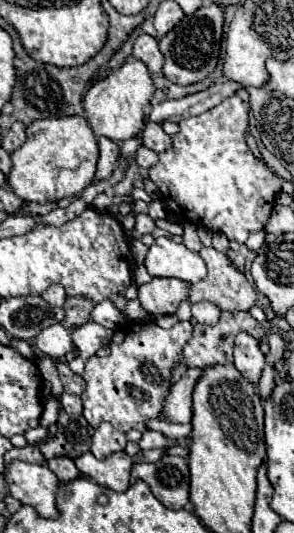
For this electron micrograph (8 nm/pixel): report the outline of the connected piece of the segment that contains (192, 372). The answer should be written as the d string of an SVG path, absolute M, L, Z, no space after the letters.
M189 368L181 376L181 380L171 386L171 392L165 398L165 406L163 406L163 418L167 422L177 422L177 424L191 422L191 392L199 374L201 374L199 368Z

